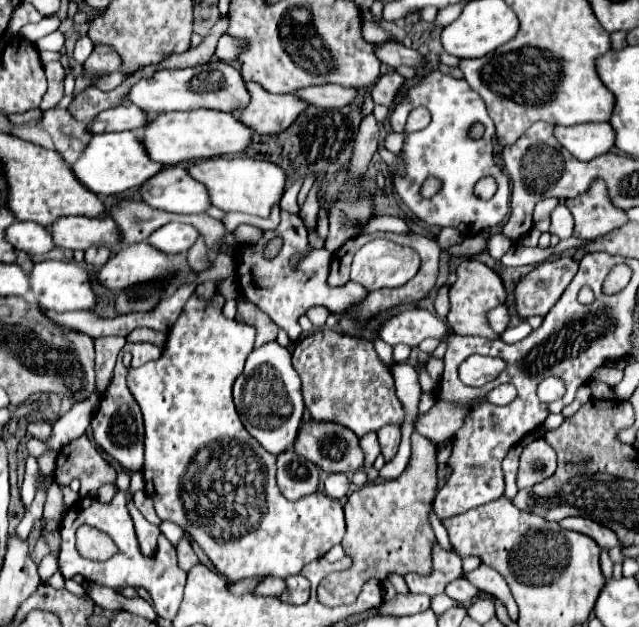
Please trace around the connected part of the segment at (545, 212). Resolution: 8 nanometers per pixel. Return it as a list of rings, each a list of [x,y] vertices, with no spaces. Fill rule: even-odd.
[[[543,199],[535,205],[535,213],[533,213],[533,227],[540,232],[549,231],[549,217],[551,217],[551,209],[557,207],[557,199]]]

